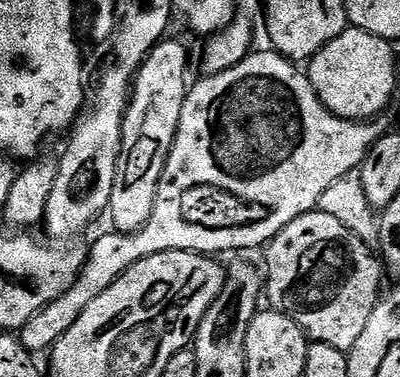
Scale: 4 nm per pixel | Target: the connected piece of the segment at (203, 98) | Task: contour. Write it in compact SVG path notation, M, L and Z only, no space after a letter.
M253 50L241 63L234 65L234 69L226 69L217 75L204 75L197 83L195 80L191 84L186 101L182 105L182 121L178 121L178 133L174 137L164 172L158 181L158 193L154 197L154 209L150 213L148 224L141 231L111 233L112 235L97 237L96 244L92 248L90 246L87 248L84 267L72 287L66 293L62 293L62 297L50 301L50 305L46 309L40 310L27 322L26 326L21 328L20 340L28 351L39 353L39 351L44 349L46 351L54 347L56 342L66 333L66 329L70 329L70 325L74 325L74 321L78 321L78 317L82 317L86 305L90 305L90 301L94 301L94 297L98 297L98 293L106 293L106 289L110 289L110 285L114 285L114 281L122 273L126 273L134 264L146 257L157 255L163 251L194 251L198 255L216 257L219 256L219 251L248 251L251 247L260 246L263 248L272 242L273 237L283 227L290 225L290 221L294 221L299 215L305 215L308 211L317 210L322 193L326 193L326 189L330 189L330 185L334 185L334 181L345 179L349 173L357 170L363 163L364 158L368 155L368 149L374 146L382 134L379 122L343 119L330 113L326 109L326 105L322 105L322 101L316 90L312 88L307 74L301 68L299 71L296 68L299 66L293 60L276 54L275 50L267 50Z

